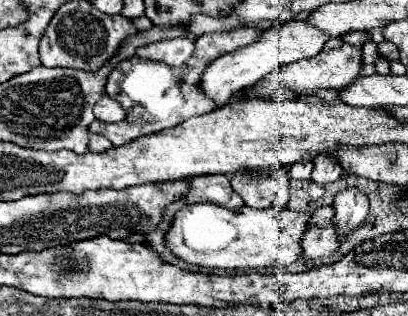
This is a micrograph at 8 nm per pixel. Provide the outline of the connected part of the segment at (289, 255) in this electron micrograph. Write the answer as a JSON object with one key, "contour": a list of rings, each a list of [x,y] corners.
{"contour":[[[216,204],[184,206],[172,228],[166,234],[166,246],[182,260],[206,268],[222,270],[256,270],[290,266],[300,258],[300,238],[308,228],[310,214],[288,208],[254,210],[242,206],[238,212],[226,210]]]}

